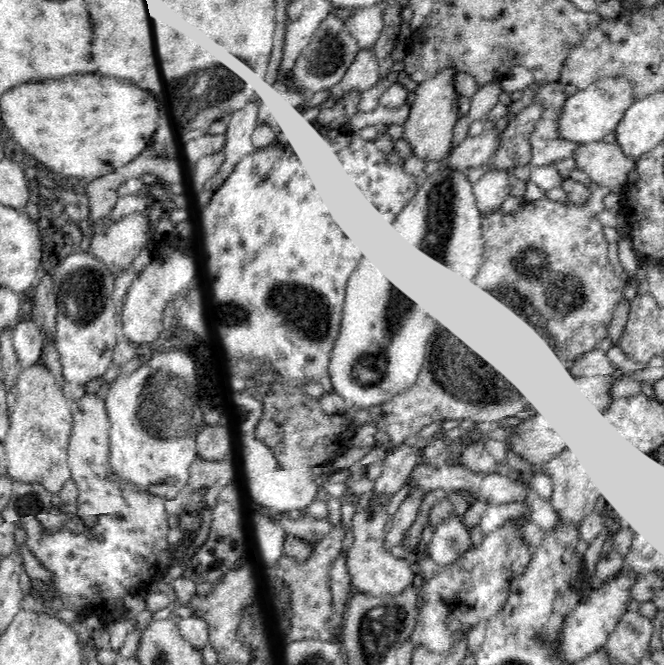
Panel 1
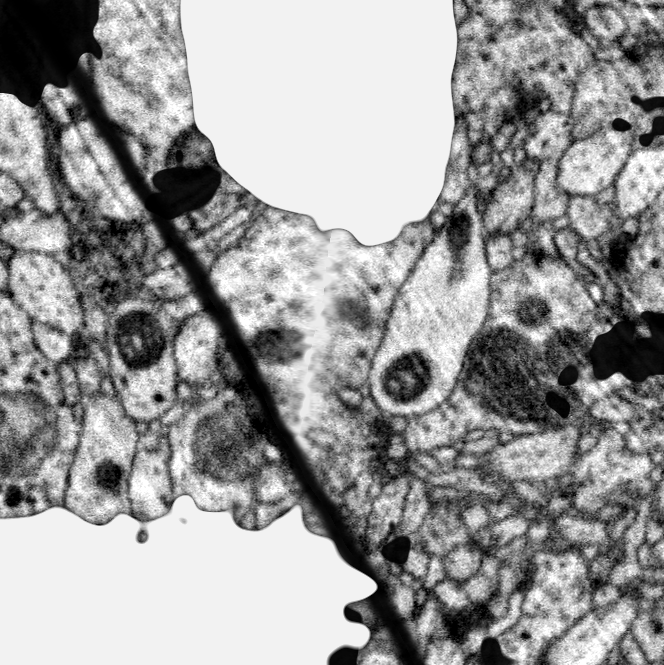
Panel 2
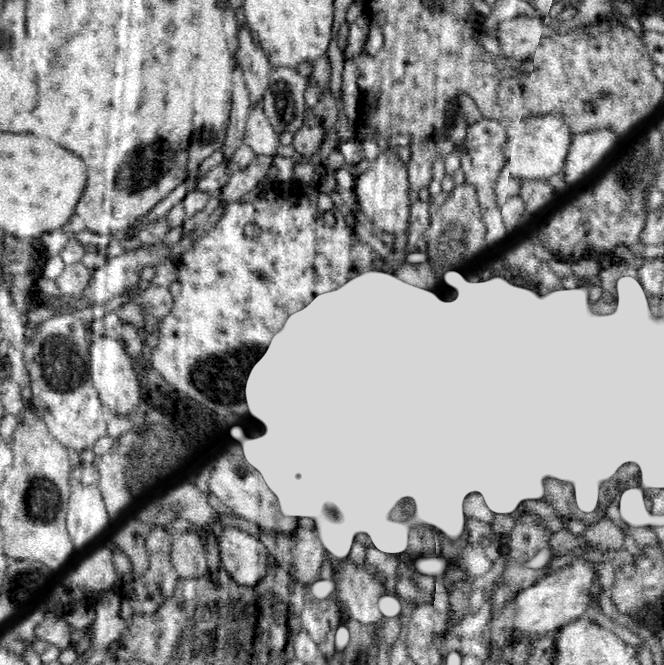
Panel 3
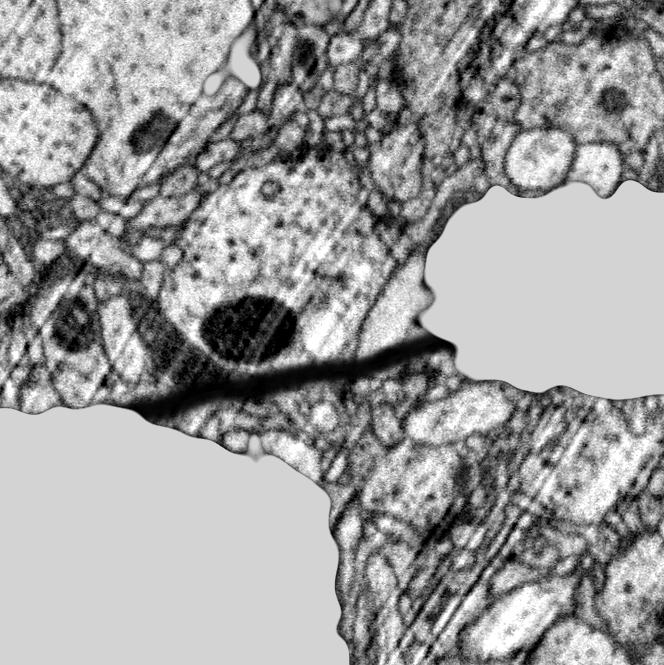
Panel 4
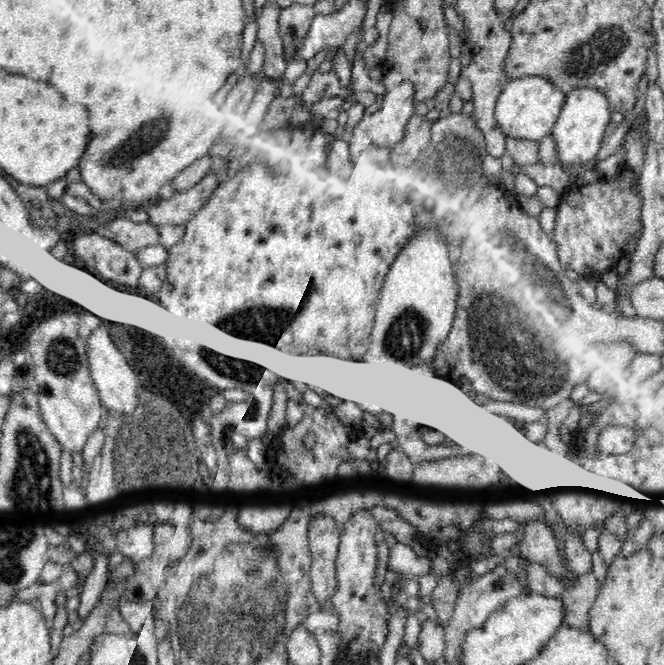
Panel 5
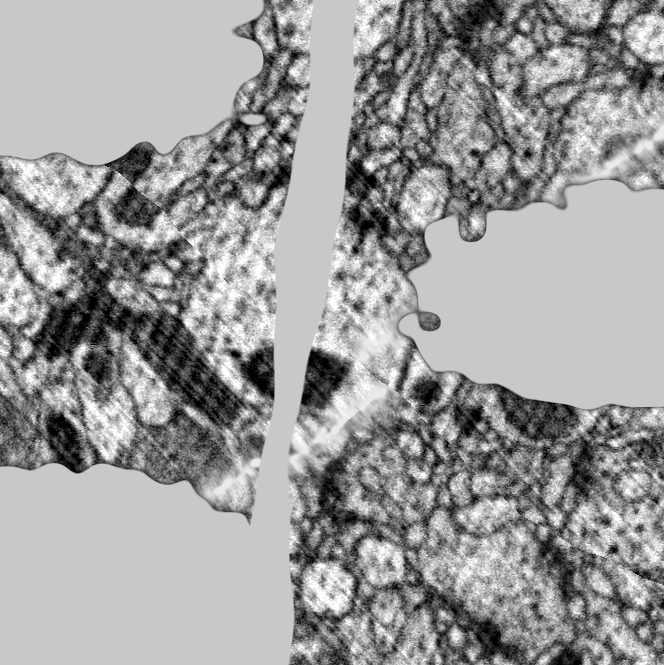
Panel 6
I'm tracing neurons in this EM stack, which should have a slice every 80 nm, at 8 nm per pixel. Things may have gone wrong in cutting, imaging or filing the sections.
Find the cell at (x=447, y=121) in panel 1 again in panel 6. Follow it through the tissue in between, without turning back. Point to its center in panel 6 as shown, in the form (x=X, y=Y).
(x=420, y=206)

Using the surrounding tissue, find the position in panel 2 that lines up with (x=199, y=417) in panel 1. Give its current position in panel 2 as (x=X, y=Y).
(x=258, y=454)

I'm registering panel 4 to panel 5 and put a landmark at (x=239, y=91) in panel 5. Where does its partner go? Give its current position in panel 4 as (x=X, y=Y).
(x=252, y=109)

